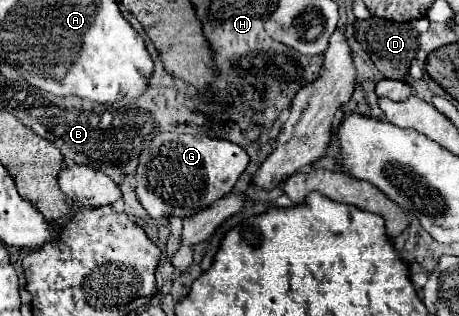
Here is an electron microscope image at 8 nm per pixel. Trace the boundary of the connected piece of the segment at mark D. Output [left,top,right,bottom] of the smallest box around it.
[354,19,418,79]

